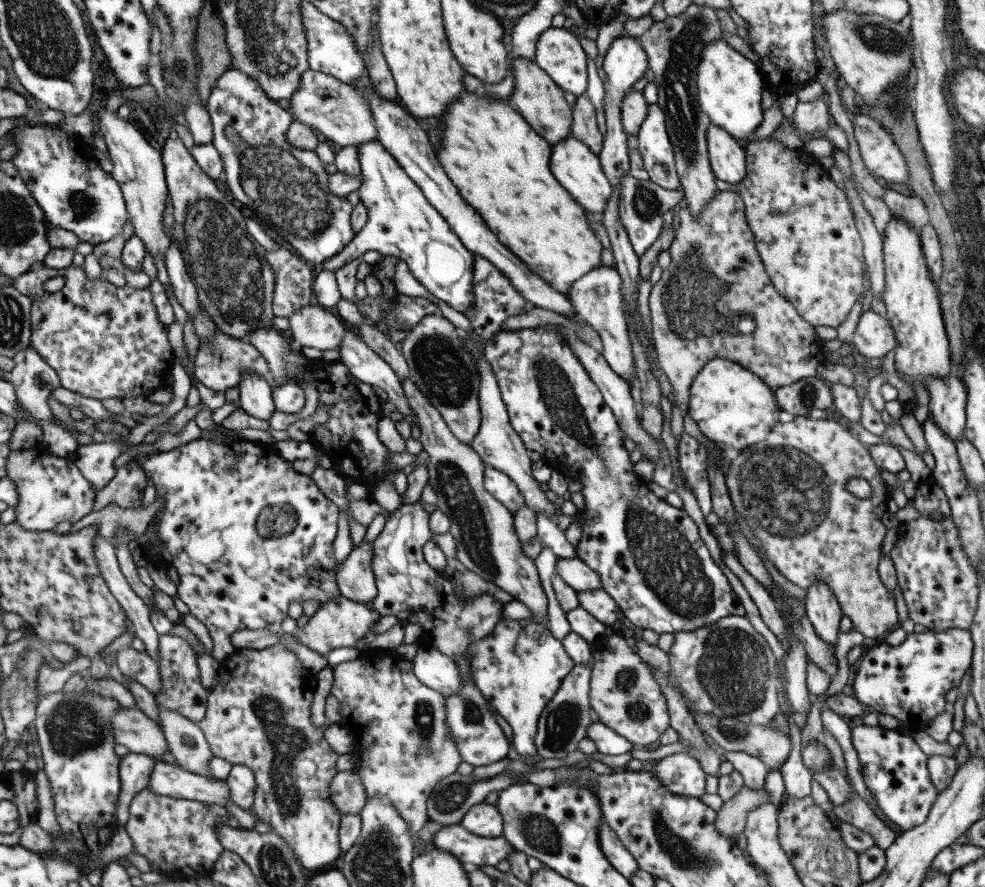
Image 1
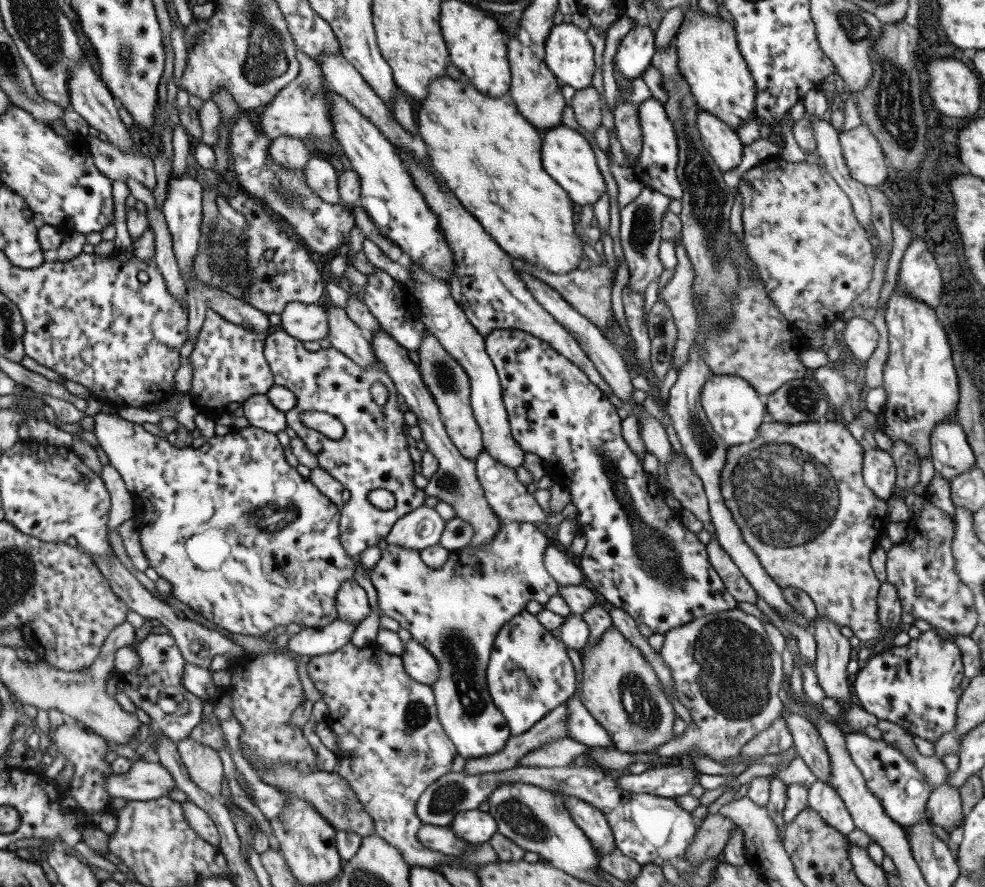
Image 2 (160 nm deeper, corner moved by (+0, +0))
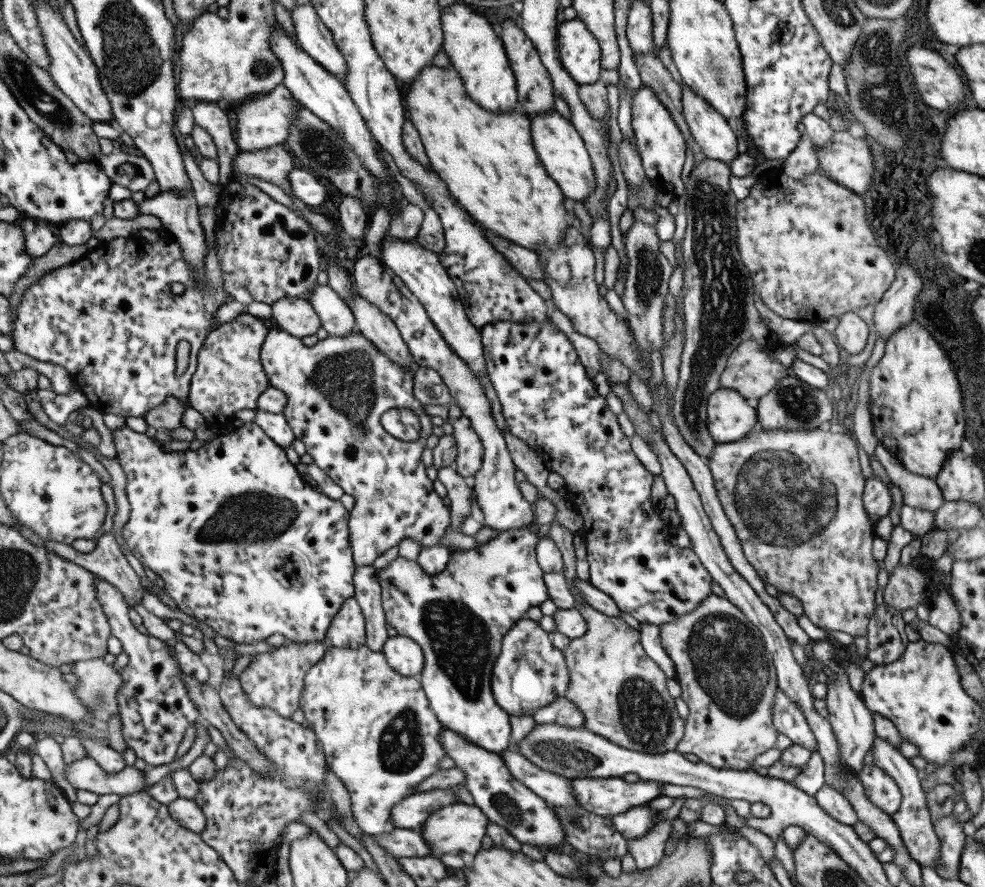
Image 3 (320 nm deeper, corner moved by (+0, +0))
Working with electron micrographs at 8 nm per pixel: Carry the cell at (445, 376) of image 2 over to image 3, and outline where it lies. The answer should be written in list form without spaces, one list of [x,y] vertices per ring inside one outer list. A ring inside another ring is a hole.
[[[454,414],[452,428],[451,434],[457,447],[453,469],[466,481],[471,480],[481,466],[482,444],[465,416]]]

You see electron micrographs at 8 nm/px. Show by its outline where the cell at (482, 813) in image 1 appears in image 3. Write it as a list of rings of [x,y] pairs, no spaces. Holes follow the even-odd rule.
[[[449,804],[430,812],[417,828],[430,850],[429,856],[439,858],[442,854],[467,852],[475,854],[481,848],[481,839],[486,835],[488,818],[477,808],[467,804]]]

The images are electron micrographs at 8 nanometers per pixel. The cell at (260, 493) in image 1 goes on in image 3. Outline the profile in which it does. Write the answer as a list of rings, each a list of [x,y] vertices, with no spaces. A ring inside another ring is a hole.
[[[253,422],[230,428],[226,435],[219,434],[203,442],[197,450],[163,451],[160,449],[161,444],[154,444],[151,437],[131,431],[125,425],[111,433],[115,443],[115,459],[126,476],[124,490],[130,506],[129,520],[121,530],[124,545],[141,565],[146,566],[161,578],[165,583],[163,589],[181,612],[201,620],[203,624],[217,632],[218,636],[239,644],[258,643],[271,634],[282,634],[285,640],[293,643],[321,641],[324,638],[333,616],[343,601],[351,599],[354,594],[352,579],[356,567],[353,563],[351,548],[349,548],[348,512],[340,501],[327,498],[305,483],[294,464],[287,461],[284,448],[277,446]]]

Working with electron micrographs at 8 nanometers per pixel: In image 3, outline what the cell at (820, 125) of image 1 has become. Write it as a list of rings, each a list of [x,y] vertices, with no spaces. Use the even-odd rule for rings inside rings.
[[[800,134],[796,147],[784,159],[780,171],[784,176],[800,181],[807,174],[815,172],[818,164],[814,152],[817,147],[812,144],[806,134]]]

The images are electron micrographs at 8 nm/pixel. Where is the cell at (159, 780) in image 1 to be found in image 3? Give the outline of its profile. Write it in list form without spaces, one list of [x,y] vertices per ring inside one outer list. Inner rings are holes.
[[[85,757],[65,765],[65,780],[71,790],[88,790],[98,796],[117,794],[117,796],[131,796],[148,787],[143,787],[144,771],[135,767],[124,766],[119,772],[107,774],[92,759]]]

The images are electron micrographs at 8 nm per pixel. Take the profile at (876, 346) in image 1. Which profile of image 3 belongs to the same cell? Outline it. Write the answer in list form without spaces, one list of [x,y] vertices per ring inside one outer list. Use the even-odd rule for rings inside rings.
[[[853,311],[837,316],[833,341],[849,354],[859,354],[865,346],[869,330],[865,322]]]

